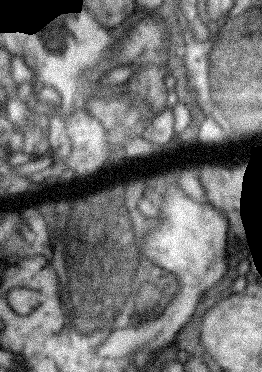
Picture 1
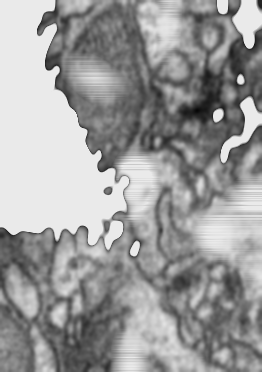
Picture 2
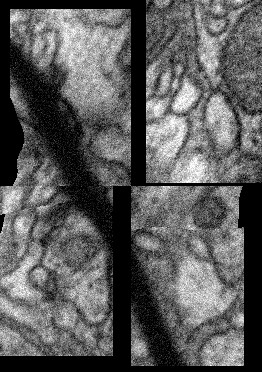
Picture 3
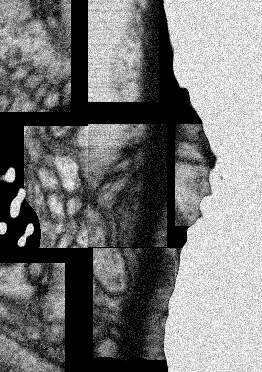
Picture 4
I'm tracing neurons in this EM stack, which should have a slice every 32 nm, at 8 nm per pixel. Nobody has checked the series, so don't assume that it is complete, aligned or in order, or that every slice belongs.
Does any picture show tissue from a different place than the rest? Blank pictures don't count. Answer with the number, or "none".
none

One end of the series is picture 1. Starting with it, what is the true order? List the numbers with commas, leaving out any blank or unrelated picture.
1, 2, 3, 4

